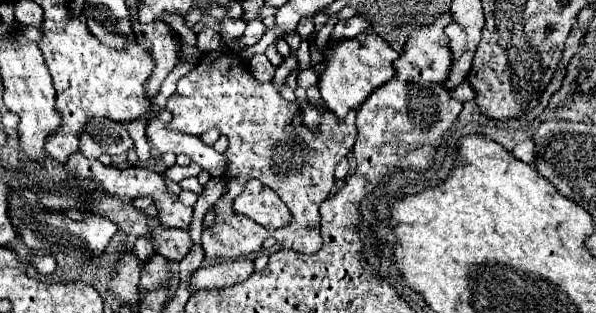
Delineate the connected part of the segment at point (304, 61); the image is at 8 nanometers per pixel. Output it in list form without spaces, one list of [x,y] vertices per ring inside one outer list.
[[[306,38],[301,40],[299,48],[297,48],[297,68],[299,70],[311,68],[311,54],[309,54],[309,44]]]

